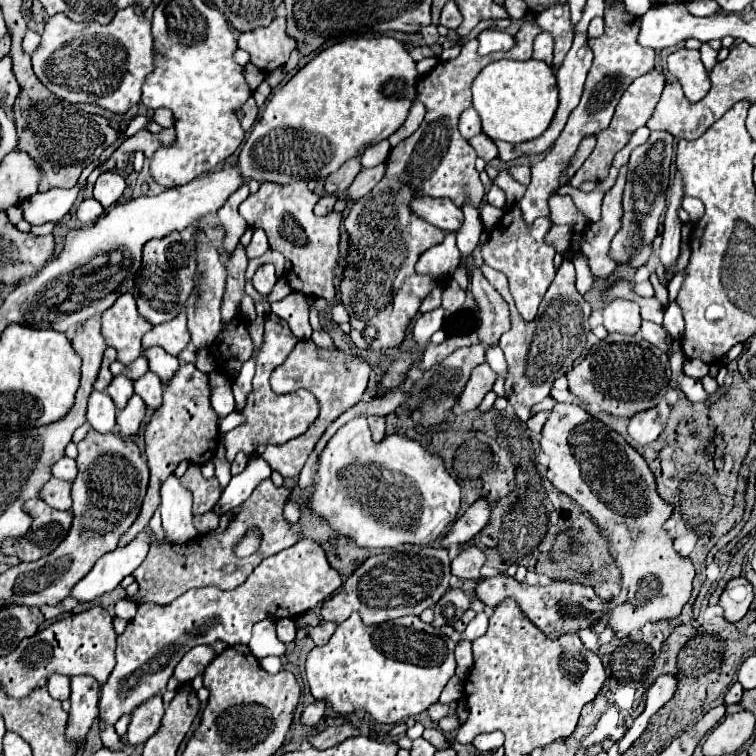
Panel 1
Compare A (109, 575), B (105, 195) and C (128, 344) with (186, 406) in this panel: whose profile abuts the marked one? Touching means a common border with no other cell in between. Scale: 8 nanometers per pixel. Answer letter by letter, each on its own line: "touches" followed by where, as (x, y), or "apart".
A: touches (132, 538)
B: apart
C: apart

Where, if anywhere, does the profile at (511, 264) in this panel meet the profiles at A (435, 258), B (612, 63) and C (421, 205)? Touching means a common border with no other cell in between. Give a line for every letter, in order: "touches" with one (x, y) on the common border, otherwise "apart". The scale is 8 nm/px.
A: apart
B: touches (524, 216)
C: apart

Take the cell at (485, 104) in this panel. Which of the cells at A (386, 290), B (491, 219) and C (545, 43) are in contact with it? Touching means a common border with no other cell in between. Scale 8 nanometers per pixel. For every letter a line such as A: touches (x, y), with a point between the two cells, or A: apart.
A: touches (488, 64)
B: apart
C: touches (542, 60)

